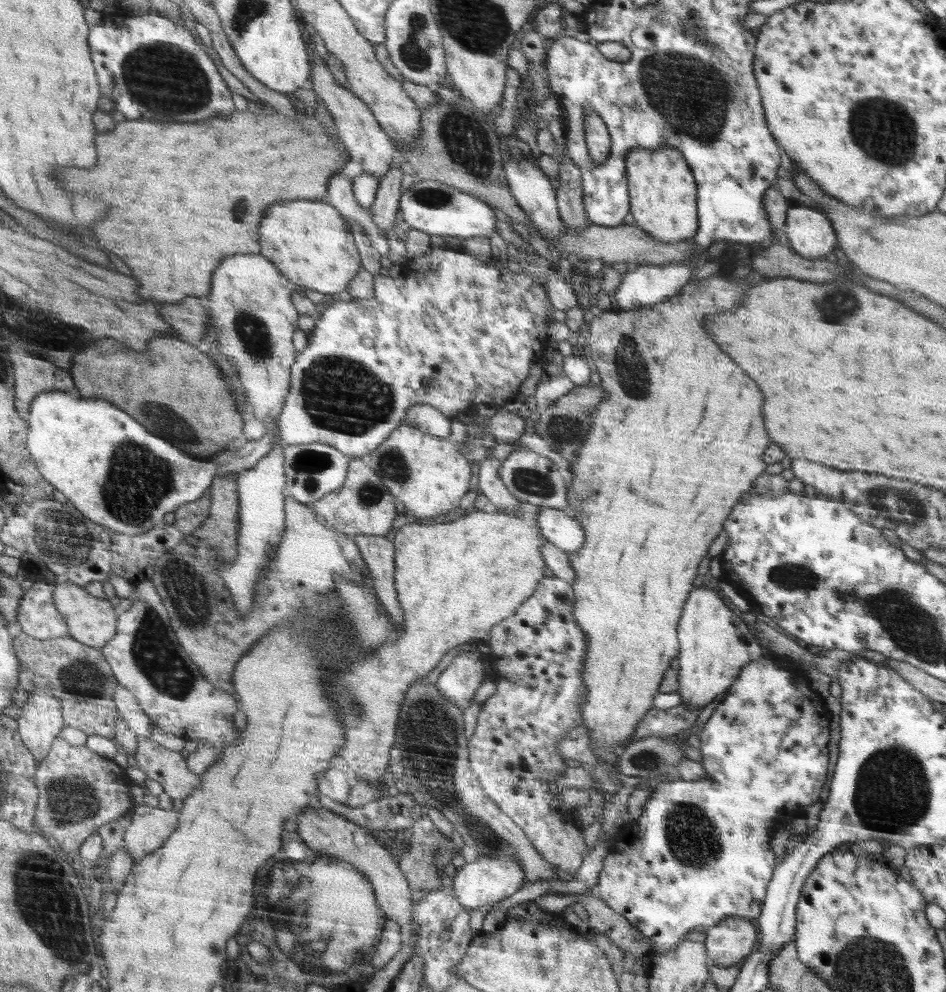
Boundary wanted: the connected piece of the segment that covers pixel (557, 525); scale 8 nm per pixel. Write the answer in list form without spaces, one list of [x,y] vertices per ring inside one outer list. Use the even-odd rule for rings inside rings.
[[[540,507],[538,522],[540,534],[567,554],[579,552],[585,546],[586,532],[566,510]]]

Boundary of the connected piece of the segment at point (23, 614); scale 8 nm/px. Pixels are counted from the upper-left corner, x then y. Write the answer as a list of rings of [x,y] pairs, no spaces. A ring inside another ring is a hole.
[[[57,582],[36,583],[26,591],[20,605],[20,625],[23,632],[38,639],[70,636],[70,625],[55,602]]]

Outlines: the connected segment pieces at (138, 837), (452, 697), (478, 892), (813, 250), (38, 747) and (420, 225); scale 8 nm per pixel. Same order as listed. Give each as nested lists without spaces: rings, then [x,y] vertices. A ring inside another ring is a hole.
[[[136,806],[132,812],[134,822],[126,831],[126,850],[140,861],[154,851],[164,847],[178,828],[180,811]]]
[[[467,652],[453,658],[452,664],[441,672],[436,687],[448,701],[466,709],[483,682],[482,662],[476,662],[476,656]]]
[[[494,854],[490,857],[478,857],[474,862],[460,862],[453,881],[452,894],[466,911],[484,905],[496,904],[511,894],[517,893],[525,882],[524,869],[514,855]]]
[[[793,203],[789,209],[785,232],[788,245],[807,259],[820,259],[836,248],[829,218],[802,203]]]
[[[44,690],[30,692],[19,721],[22,738],[39,762],[48,758],[54,742],[68,725],[62,699]]]
[[[430,179],[413,183],[401,195],[399,208],[402,211],[402,220],[429,235],[450,235],[467,240],[472,236],[492,238],[496,233],[496,215],[492,206],[445,182]]]

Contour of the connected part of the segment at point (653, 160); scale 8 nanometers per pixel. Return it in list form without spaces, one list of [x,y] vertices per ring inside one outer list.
[[[672,146],[656,150],[634,148],[626,154],[630,195],[630,214],[644,232],[662,242],[692,239],[700,218],[696,218],[696,184],[685,156]]]

